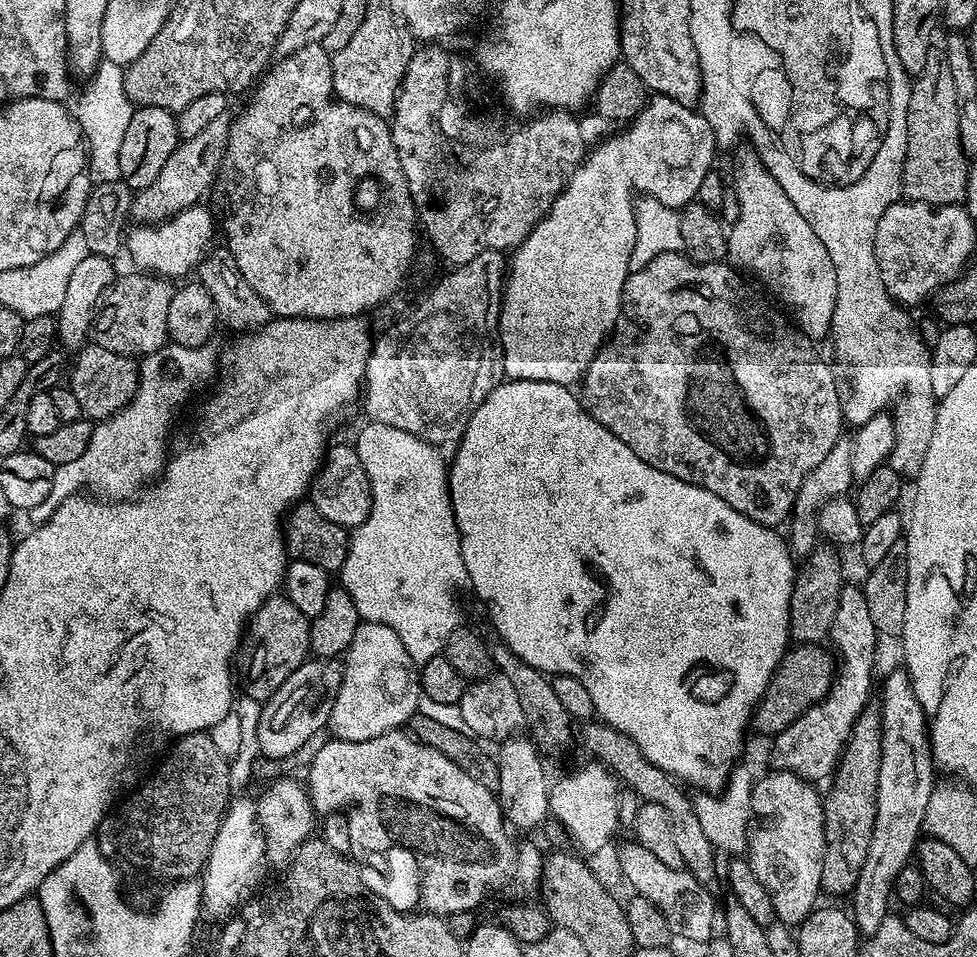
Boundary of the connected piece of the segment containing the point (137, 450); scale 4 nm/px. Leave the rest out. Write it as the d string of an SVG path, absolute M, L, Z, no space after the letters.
M169 342L157 352L143 357L138 367L140 381L128 405L93 427L90 444L82 455L74 458L74 462L56 465L50 494L46 494L46 499L38 502L38 506L27 509L29 525L45 524L66 498L85 490L105 502L127 502L145 485L155 481L163 473L170 452L168 431L172 428L172 419L180 404L186 403L188 395L199 386L200 380L217 371L218 352L216 356L212 346L187 348Z

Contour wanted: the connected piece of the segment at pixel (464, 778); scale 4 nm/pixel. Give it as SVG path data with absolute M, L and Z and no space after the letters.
M397 730L378 734L378 738L370 738L366 742L346 742L335 738L328 738L328 741L316 752L316 757L312 760L312 765L308 768L308 780L306 779L308 797L312 799L313 809L317 813L327 814L346 810L348 821L350 822L350 842L353 849L363 852L386 851L394 846L405 848L413 853L417 858L420 867L420 900L419 907L423 911L431 912L433 916L451 918L457 912L472 912L487 898L488 892L505 892L508 898L528 898L537 891L540 886L540 869L542 867L542 852L539 852L532 844L516 845L512 841L513 833L504 819L504 810L498 799L497 793L493 789L482 786L482 782L474 782L462 766L454 766L446 754L442 754L437 748L432 748L424 741L413 738L407 731Z

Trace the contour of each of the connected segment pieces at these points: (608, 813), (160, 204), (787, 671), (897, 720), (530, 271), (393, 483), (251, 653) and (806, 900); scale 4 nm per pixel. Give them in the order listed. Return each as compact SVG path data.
M588 760L576 772L560 779L546 803L551 817L586 852L600 851L620 826L620 783L615 773L597 760Z
M227 115L210 122L194 138L186 138L176 145L174 154L170 154L166 166L162 166L162 174L150 186L139 189L132 197L133 221L141 225L161 224L169 216L177 216L182 210L195 208L201 203L204 195L209 195L216 181L216 174L220 170L220 163L224 152L228 149L228 129L230 120Z
M796 644L789 647L780 659L779 666L766 686L764 696L752 714L750 724L753 729L757 728L762 735L768 736L767 738L774 738L779 732L786 730L790 722L794 722L806 710L810 710L810 706L827 696L838 671L838 664L833 653L825 648L820 644Z
M907 671L892 672L884 680L884 708L879 709L884 727L880 773L876 787L876 813L870 850L862 862L862 874L850 893L850 915L861 937L876 935L878 926L889 915L888 899L893 899L897 874L910 864L922 836L924 816L930 796L938 784L932 759L932 741L928 738L928 716L912 689Z
M653 95L627 128L628 132L621 136L612 134L600 140L585 155L568 180L567 188L552 203L538 226L516 245L507 261L498 329L507 379L541 380L572 386L583 377L622 314L624 284L628 280L635 246L632 191L679 210L699 197L702 178L713 171L712 159L718 151L718 143L712 124L706 122L703 111L682 106L682 102L674 102L674 98Z
M375 422L365 425L357 434L354 447L369 476L372 505L369 517L351 533L346 562L338 573L338 584L348 591L350 598L354 598L361 621L390 626L390 630L402 638L402 646L406 646L406 654L410 654L413 665L419 666L441 655L450 634L462 624L460 612L456 609L456 596L452 593L459 580L468 579L468 572L462 566L460 531L454 514L412 516L412 484L404 484L404 434L407 431Z
M273 594L265 598L262 606L252 615L244 630L242 643L238 649L238 680L244 683L243 695L265 702L289 678L294 670L298 670L310 656L310 617L302 614L294 602L283 594Z
M779 770L769 771L769 776L764 776L755 781L752 785L752 814L758 821L760 819L760 832L753 831L750 836L750 843L746 853L748 865L758 874L758 882L766 888L766 894L770 894L770 902L773 909L778 910L779 923L787 926L799 926L813 908L817 907L819 896L822 896L820 883L822 882L822 862L824 861L824 802L821 793L816 793L811 783L804 780L801 776L794 775L793 772L782 772Z

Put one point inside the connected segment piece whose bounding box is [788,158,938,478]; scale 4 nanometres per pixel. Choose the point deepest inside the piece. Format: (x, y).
(884, 357)

